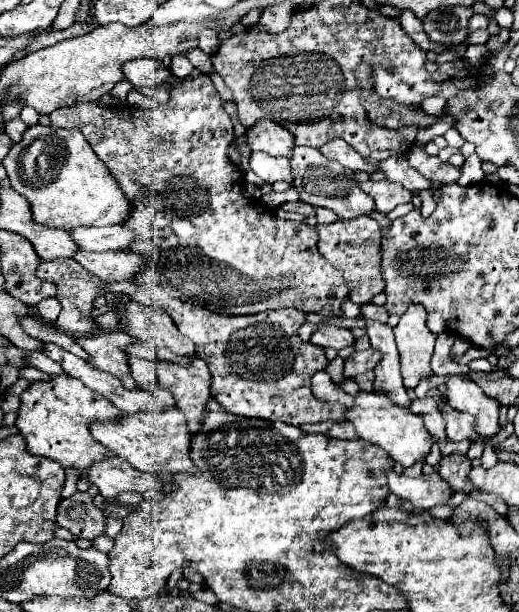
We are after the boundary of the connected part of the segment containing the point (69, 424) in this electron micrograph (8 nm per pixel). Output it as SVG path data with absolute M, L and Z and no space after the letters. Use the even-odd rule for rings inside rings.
M52 374L48 382L46 380L30 382L30 386L20 394L16 428L24 436L28 452L38 456L48 456L60 462L64 468L74 466L80 470L82 478L84 476L82 470L86 470L92 462L112 456L112 452L106 446L102 446L90 436L88 430L90 422L94 420L104 422L120 414L122 412L116 406L112 406L104 396L88 390L80 380L68 374Z

